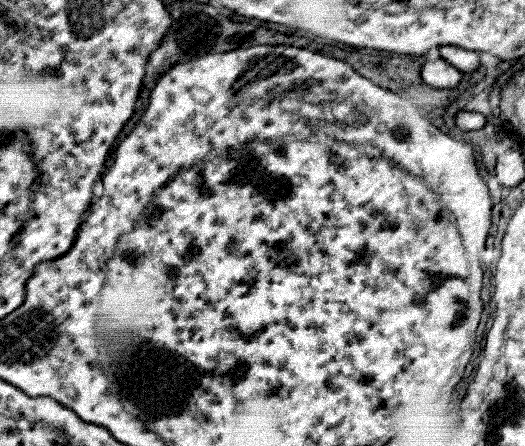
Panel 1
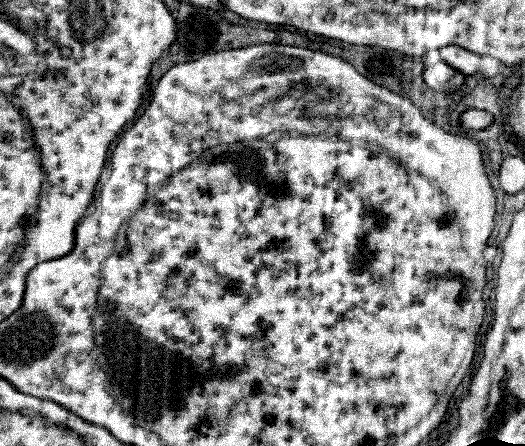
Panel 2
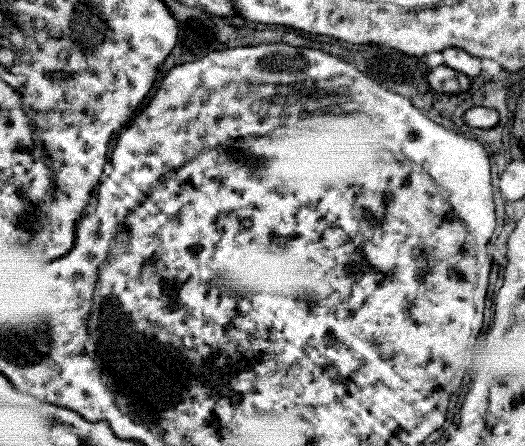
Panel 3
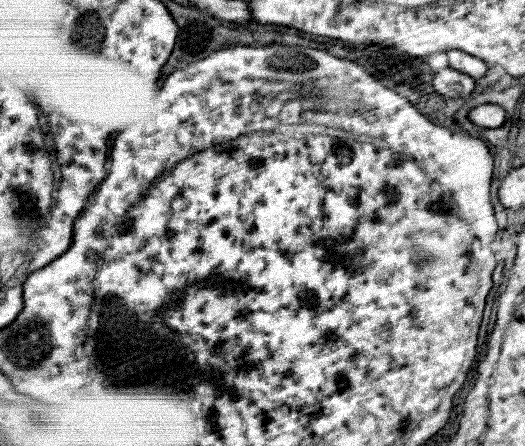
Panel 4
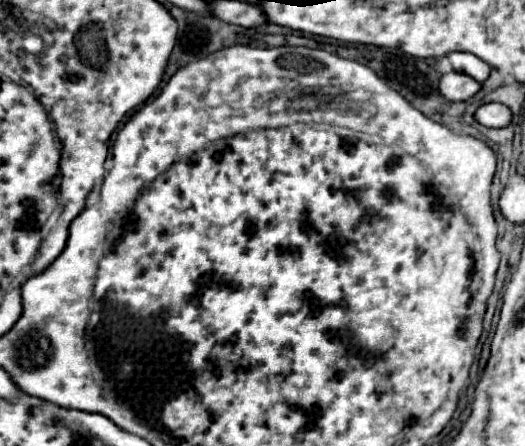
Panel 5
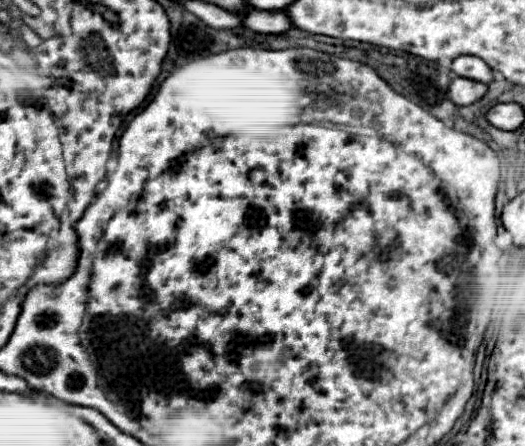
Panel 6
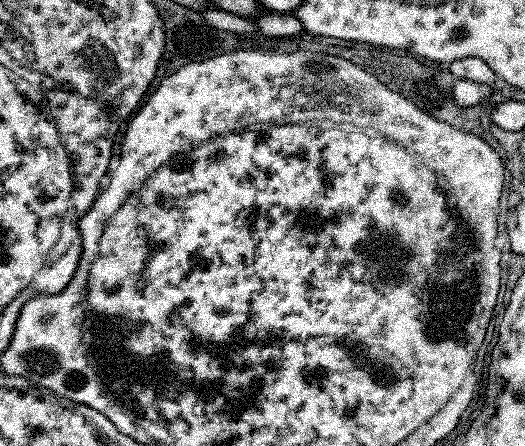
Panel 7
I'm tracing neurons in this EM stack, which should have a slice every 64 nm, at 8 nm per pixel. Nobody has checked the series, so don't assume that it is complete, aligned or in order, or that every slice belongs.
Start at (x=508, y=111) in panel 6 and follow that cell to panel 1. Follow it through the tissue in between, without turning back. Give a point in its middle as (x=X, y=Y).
(x=468, y=121)

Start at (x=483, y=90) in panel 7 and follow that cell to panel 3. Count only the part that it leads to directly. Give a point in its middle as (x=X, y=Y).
(x=445, y=80)

